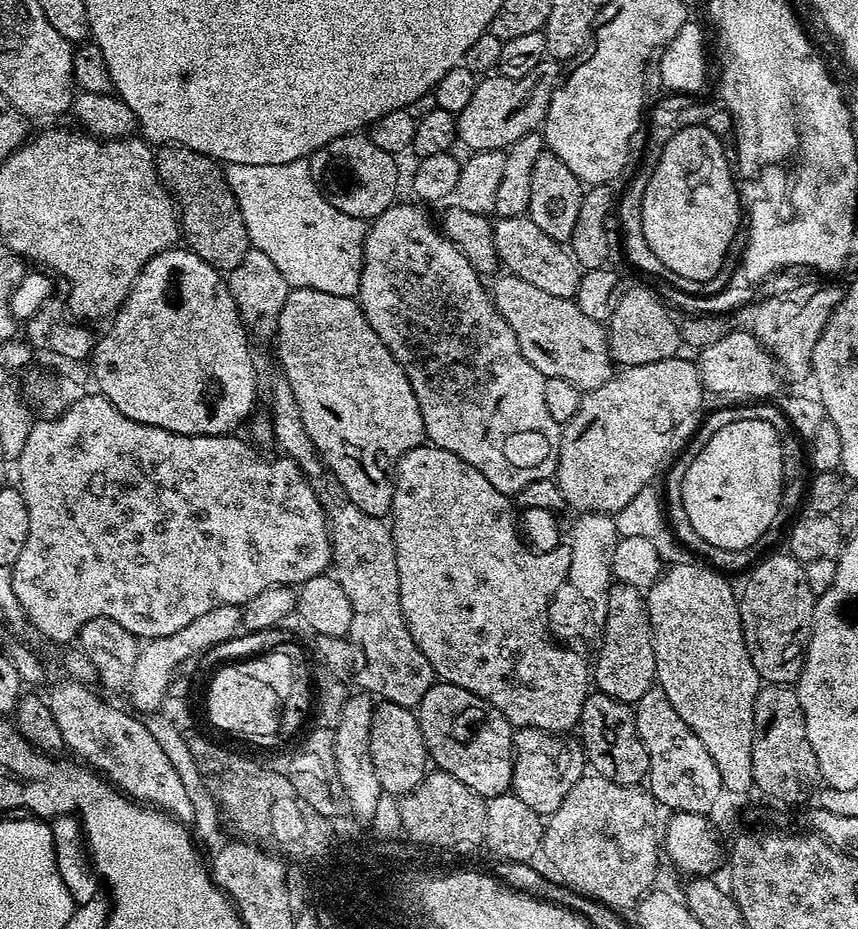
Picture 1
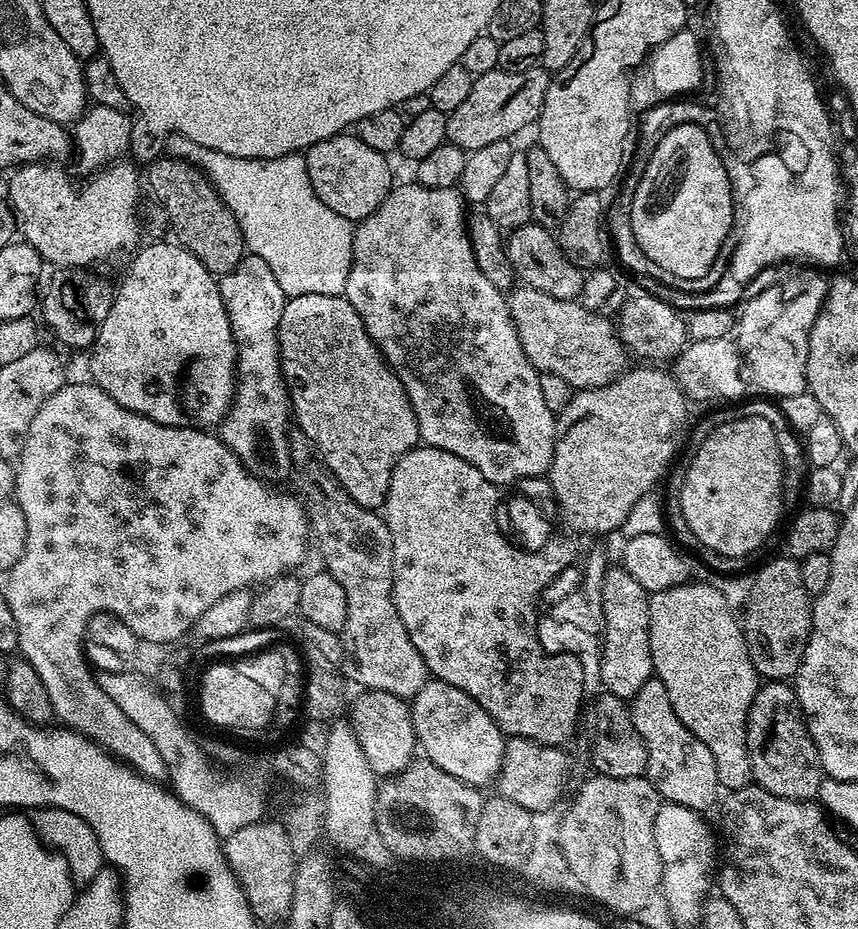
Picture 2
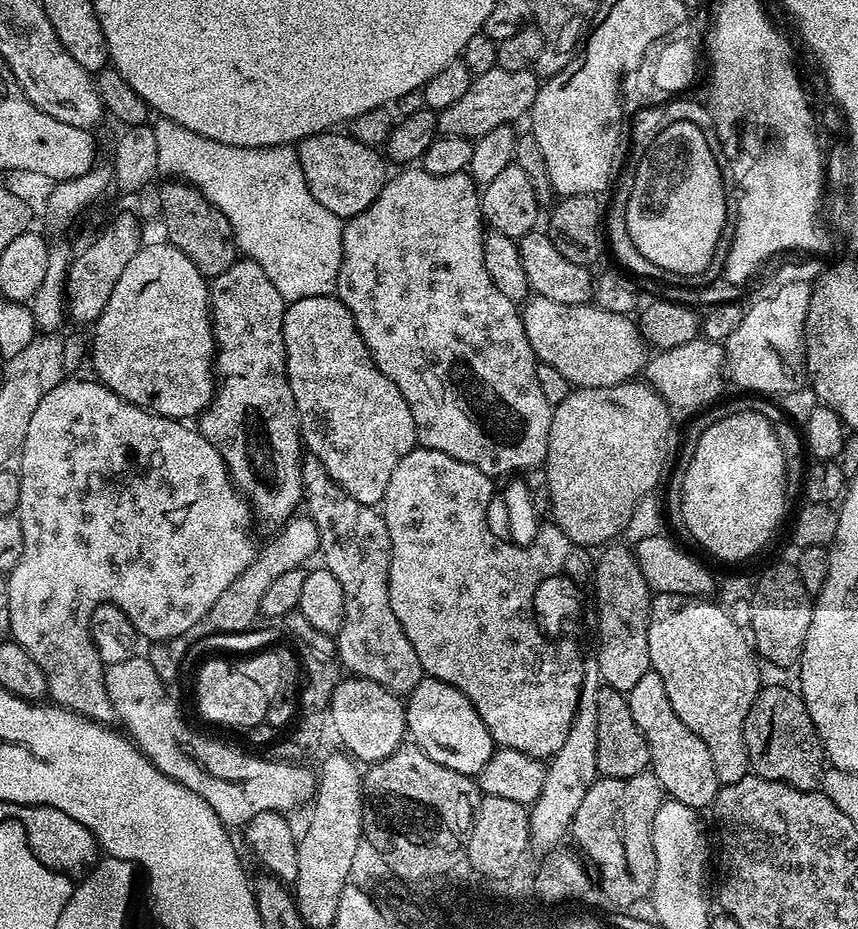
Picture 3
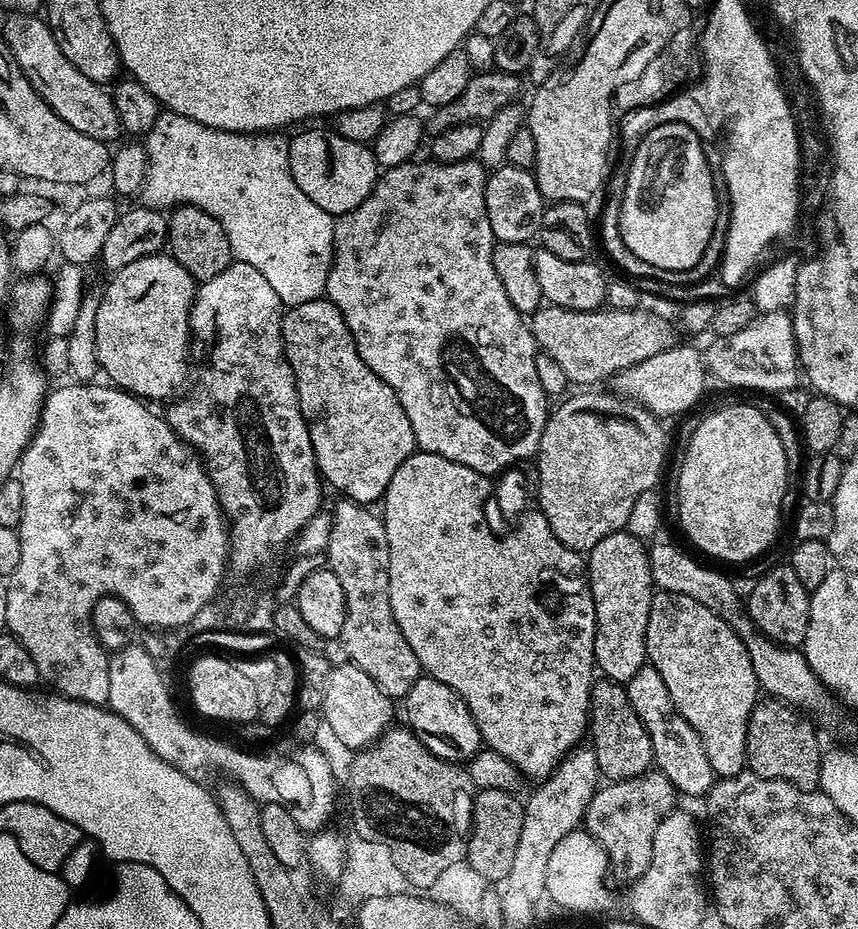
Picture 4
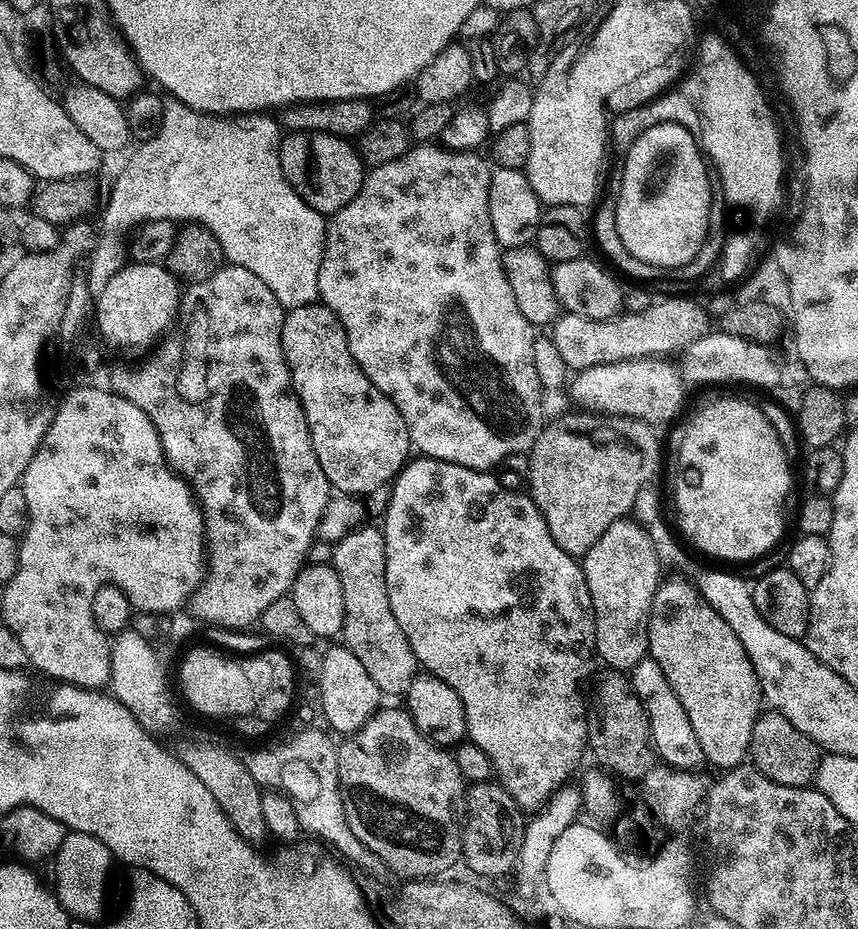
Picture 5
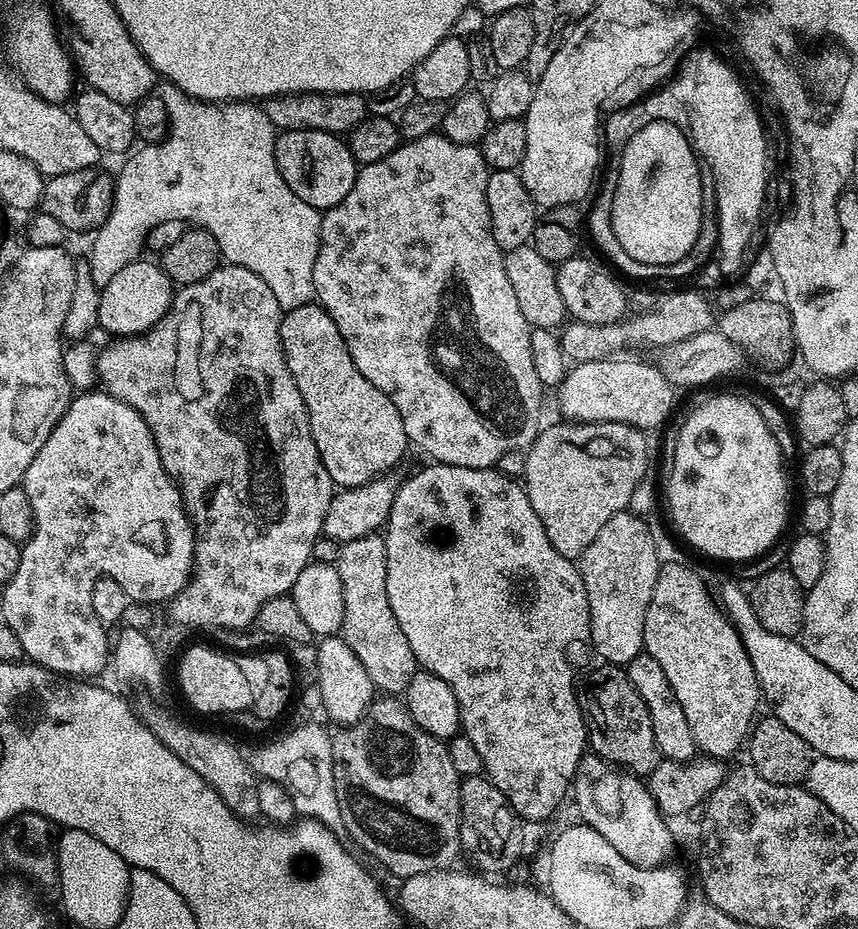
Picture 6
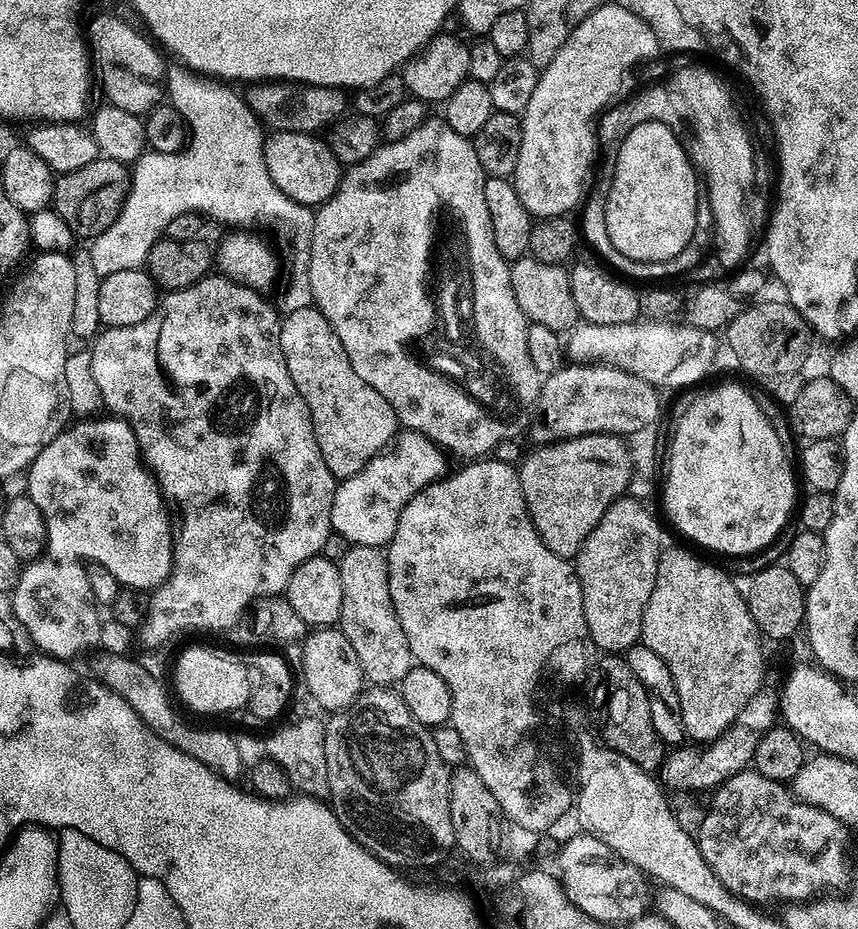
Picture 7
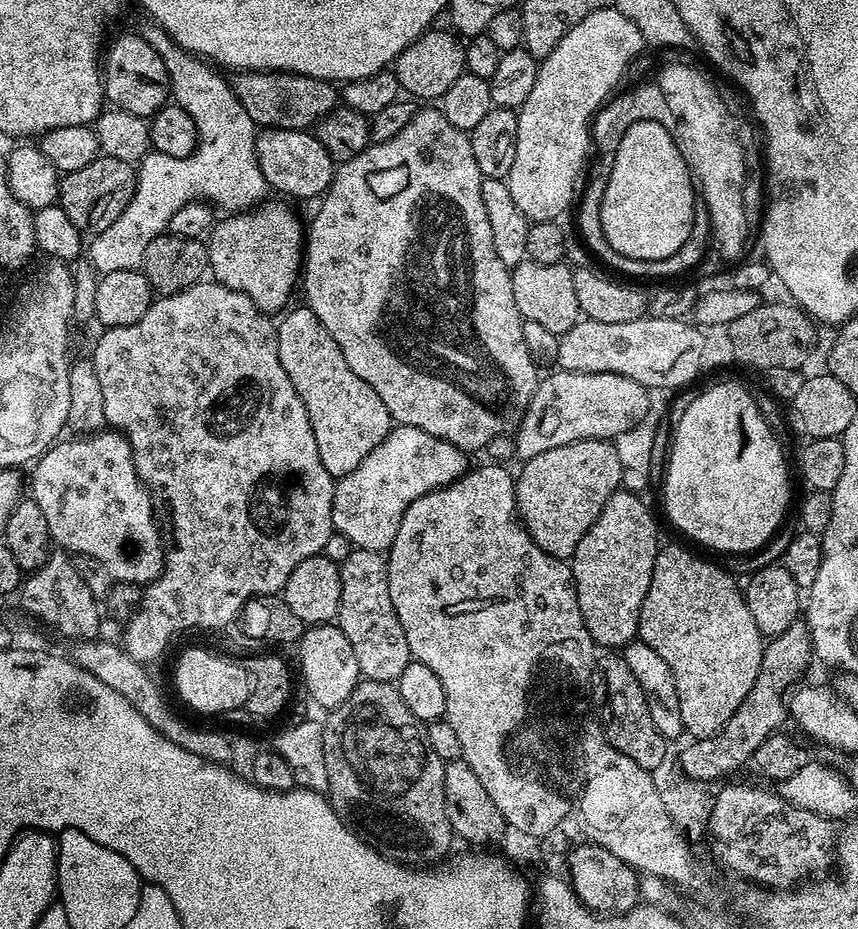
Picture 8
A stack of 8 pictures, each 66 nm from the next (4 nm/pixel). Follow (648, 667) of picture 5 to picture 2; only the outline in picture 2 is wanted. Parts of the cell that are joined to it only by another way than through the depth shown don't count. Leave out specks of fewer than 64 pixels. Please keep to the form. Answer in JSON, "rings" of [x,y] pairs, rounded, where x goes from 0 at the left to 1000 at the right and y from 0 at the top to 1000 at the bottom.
{"rings":[[[763,730],[753,733],[748,743],[737,749],[734,765],[739,786],[744,786],[753,803],[753,837],[762,846],[766,858],[770,862],[800,868],[817,876],[824,875],[824,870],[833,871],[841,849],[832,816],[828,807],[823,807],[823,802],[814,799],[814,794],[809,794],[804,786],[800,786],[795,773],[786,769],[786,760],[781,757],[781,747],[776,747],[776,738],[772,738],[772,734]]]}

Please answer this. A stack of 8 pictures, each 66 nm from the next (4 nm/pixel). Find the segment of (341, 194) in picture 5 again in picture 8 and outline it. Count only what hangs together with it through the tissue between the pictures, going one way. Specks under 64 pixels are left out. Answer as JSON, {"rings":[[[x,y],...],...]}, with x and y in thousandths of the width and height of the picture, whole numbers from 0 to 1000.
{"rings":[[[309,138],[298,149],[298,169],[314,203],[322,206],[323,202],[336,211],[359,215],[362,211],[376,212],[387,199],[389,173],[380,157],[375,157],[375,153],[371,153],[362,141]]]}

